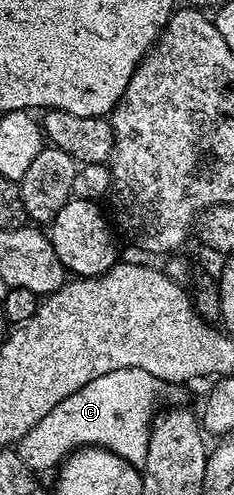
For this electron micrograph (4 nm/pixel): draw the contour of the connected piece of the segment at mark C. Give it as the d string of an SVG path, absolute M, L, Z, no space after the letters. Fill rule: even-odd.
M116 369L88 381L84 389L76 389L72 397L64 397L50 413L31 428L23 439L19 439L16 450L20 461L35 473L53 472L71 451L80 447L105 447L116 453L133 467L141 468L148 457L150 428L155 422L154 406L158 398L171 399L178 405L182 395L177 386L164 383L144 373L144 369ZM116 399L116 405L114 405Z

